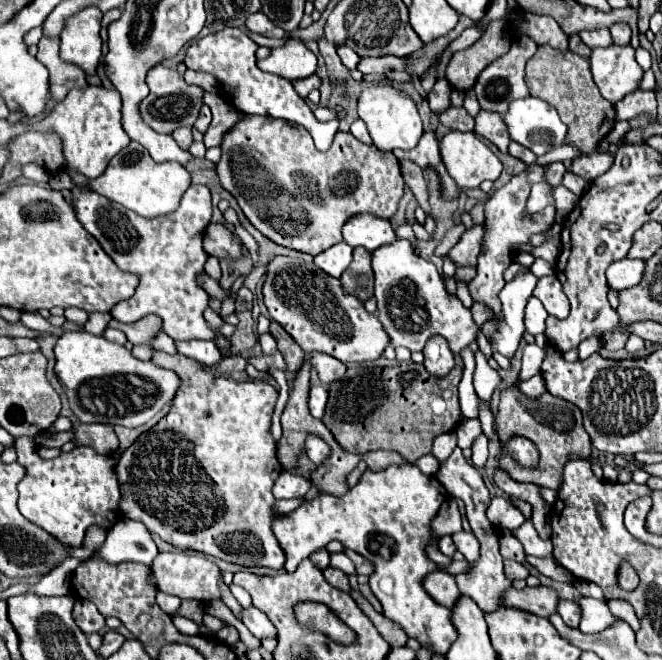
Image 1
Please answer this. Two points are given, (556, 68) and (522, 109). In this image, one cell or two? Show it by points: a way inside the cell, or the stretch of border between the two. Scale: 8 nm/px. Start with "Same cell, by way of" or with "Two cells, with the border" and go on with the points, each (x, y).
Two cells, with the border (530, 95), (545, 100), (545, 102), (556, 108), (559, 116), (563, 119), (564, 125), (568, 126), (566, 143)

